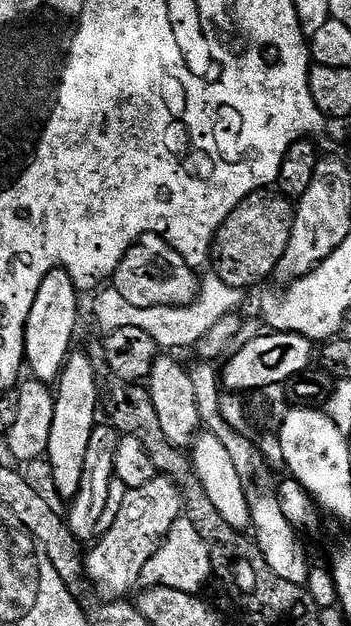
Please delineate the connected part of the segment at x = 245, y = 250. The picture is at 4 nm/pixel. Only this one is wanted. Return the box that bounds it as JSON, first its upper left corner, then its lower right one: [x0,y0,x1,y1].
[217,188,295,289]

